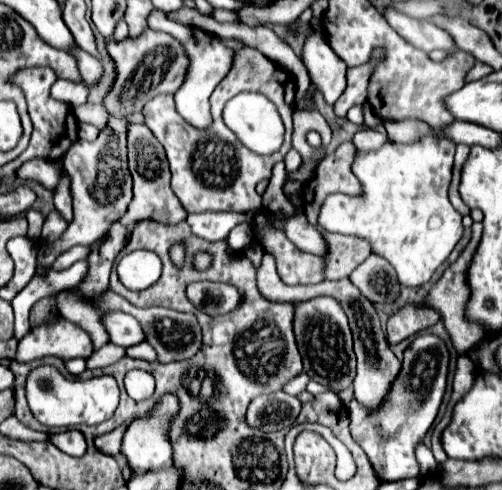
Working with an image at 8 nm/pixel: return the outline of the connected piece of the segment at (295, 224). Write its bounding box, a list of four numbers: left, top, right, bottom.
[282,216,328,256]

